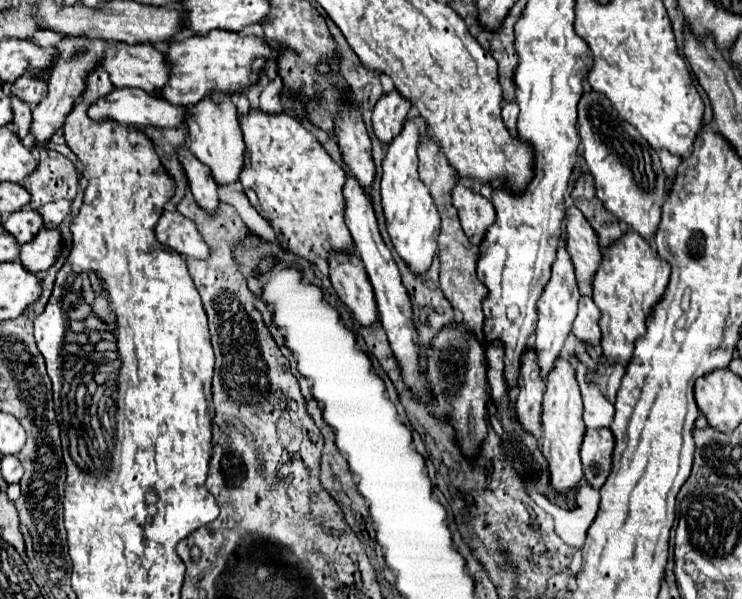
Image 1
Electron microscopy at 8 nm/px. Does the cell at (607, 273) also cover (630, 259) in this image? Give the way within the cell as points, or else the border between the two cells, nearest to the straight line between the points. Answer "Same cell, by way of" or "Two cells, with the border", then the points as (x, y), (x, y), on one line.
Same cell, by way of (610, 278)

